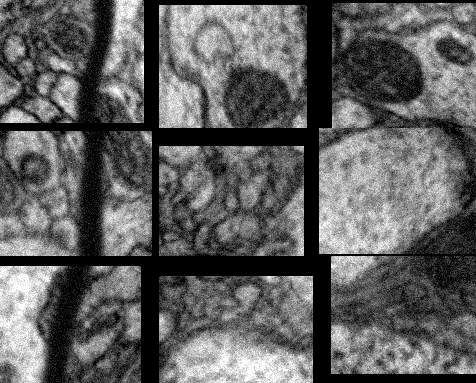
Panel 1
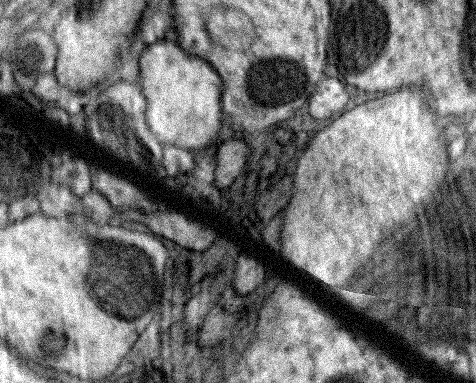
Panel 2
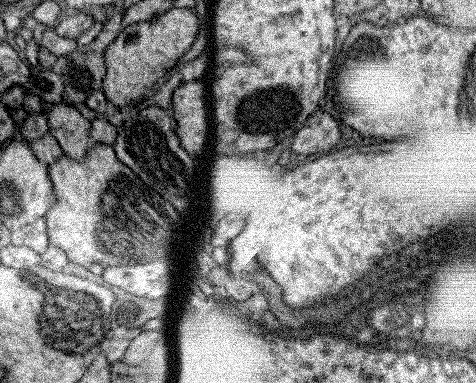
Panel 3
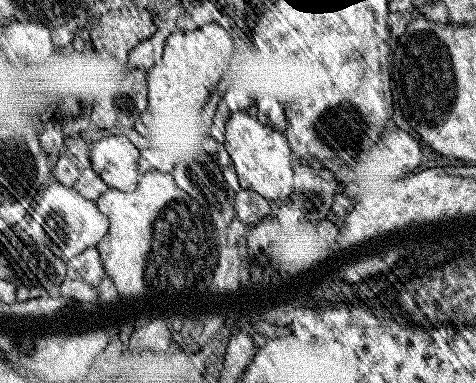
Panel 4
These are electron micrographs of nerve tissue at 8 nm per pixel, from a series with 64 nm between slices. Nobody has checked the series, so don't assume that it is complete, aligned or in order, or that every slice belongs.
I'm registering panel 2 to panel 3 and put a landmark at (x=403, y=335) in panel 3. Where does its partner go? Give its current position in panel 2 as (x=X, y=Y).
(x=443, y=327)

